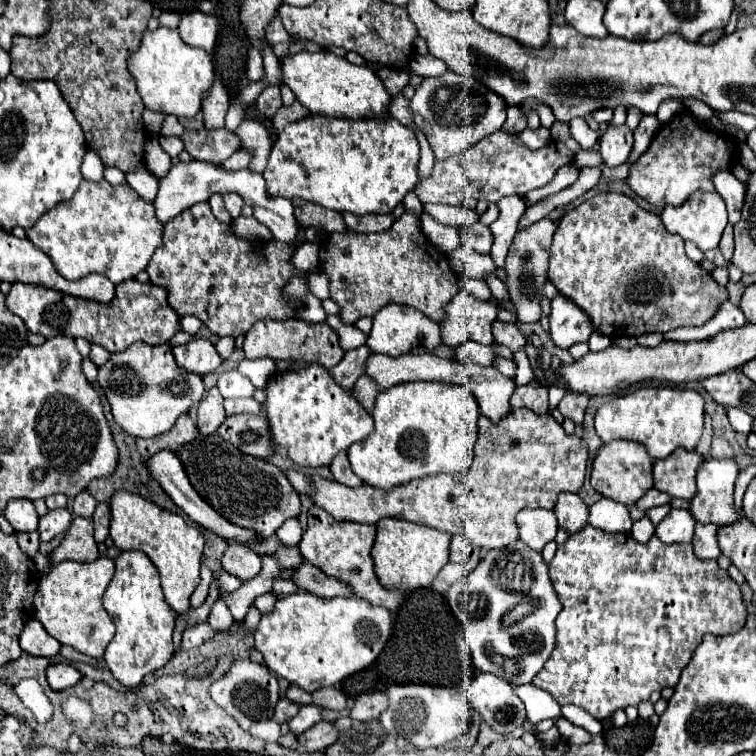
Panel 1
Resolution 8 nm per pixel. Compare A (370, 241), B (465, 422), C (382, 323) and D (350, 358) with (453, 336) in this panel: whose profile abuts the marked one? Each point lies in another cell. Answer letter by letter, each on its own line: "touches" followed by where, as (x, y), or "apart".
A: touches (446, 304)
B: apart
C: touches (439, 332)
D: apart

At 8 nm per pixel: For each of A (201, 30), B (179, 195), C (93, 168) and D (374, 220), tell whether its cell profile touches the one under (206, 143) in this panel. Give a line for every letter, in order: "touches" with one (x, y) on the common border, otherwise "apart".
A: apart
B: touches (207, 161)
C: apart
D: apart

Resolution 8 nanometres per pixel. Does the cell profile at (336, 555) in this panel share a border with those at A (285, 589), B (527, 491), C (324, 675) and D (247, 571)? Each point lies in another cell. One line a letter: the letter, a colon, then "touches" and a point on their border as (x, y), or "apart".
A: apart
B: touches (342, 520)
C: touches (368, 600)
D: apart

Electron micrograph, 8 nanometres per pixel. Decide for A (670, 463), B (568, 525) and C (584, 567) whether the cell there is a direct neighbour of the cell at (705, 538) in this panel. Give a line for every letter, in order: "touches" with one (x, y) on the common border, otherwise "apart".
A: apart
B: apart
C: touches (699, 557)

